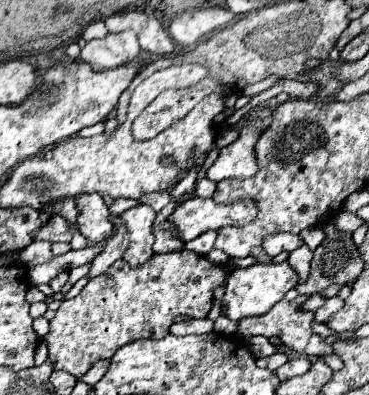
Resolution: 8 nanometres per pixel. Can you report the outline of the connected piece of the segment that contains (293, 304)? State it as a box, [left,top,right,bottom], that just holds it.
[238,289,336,357]

